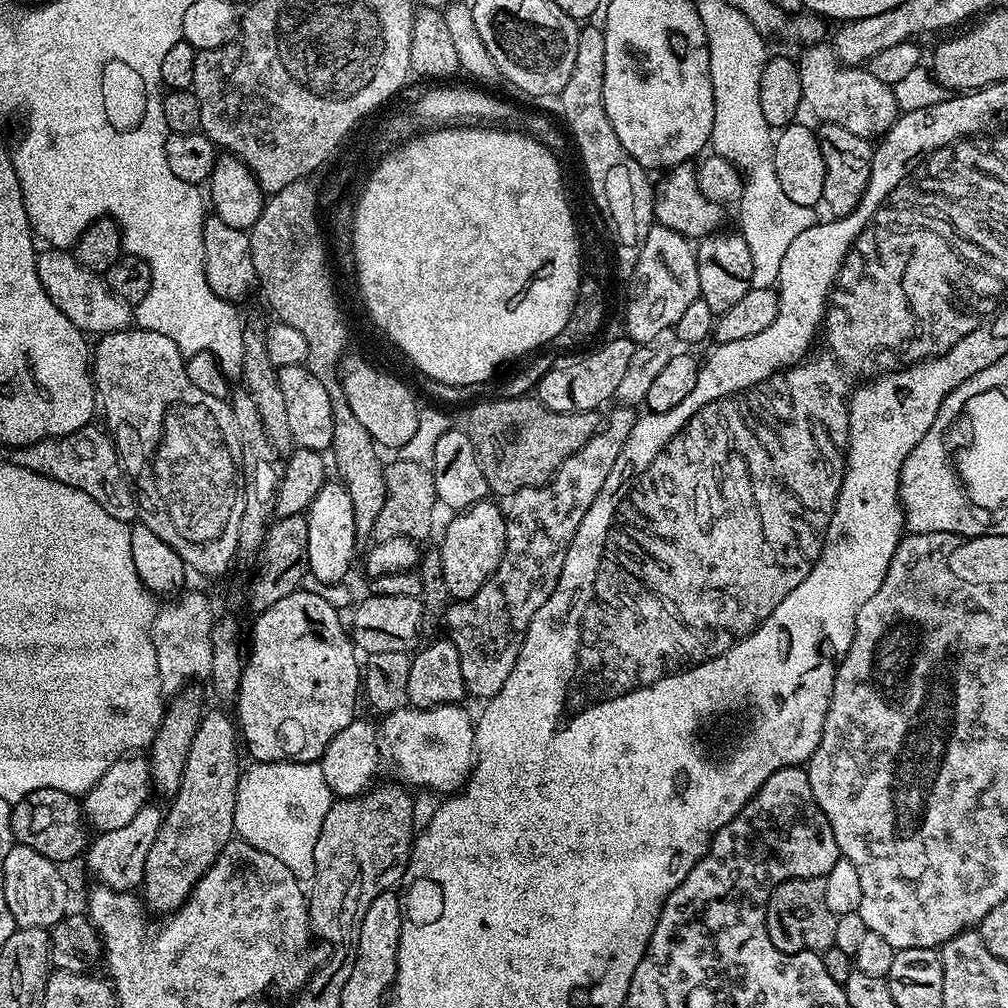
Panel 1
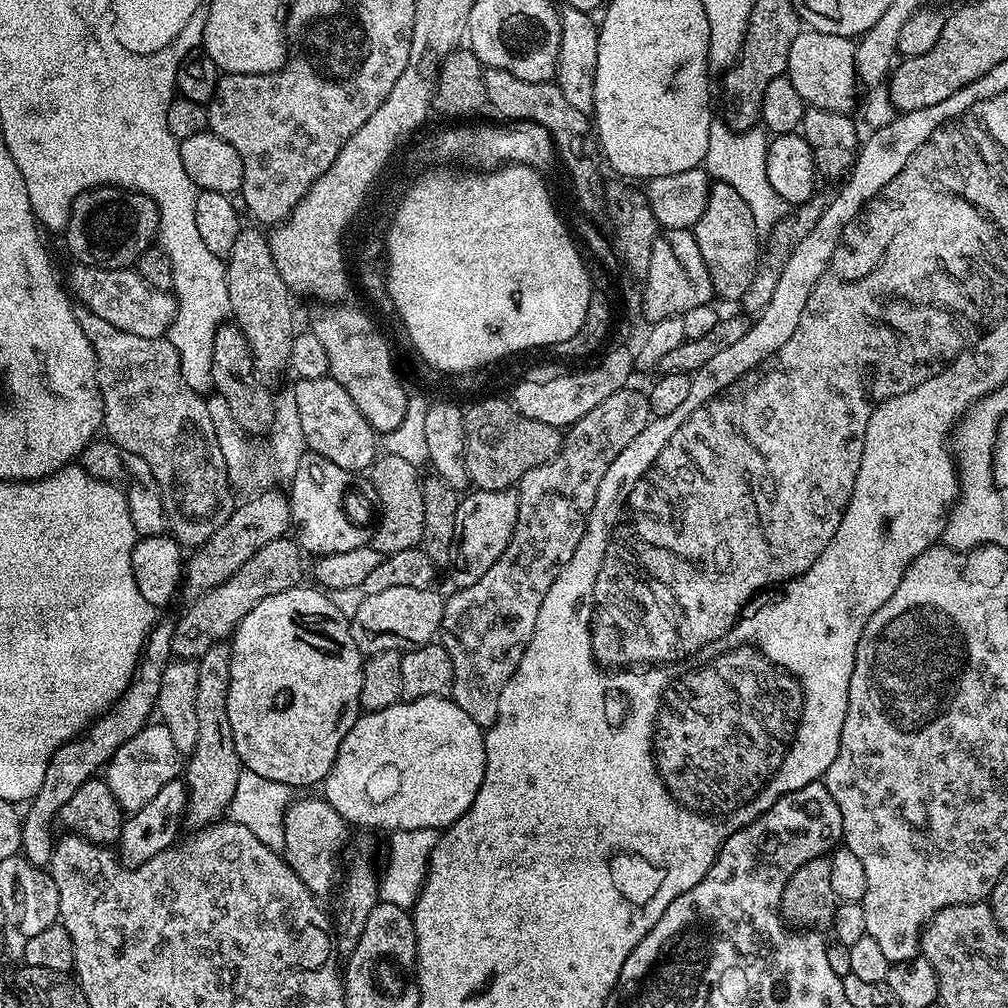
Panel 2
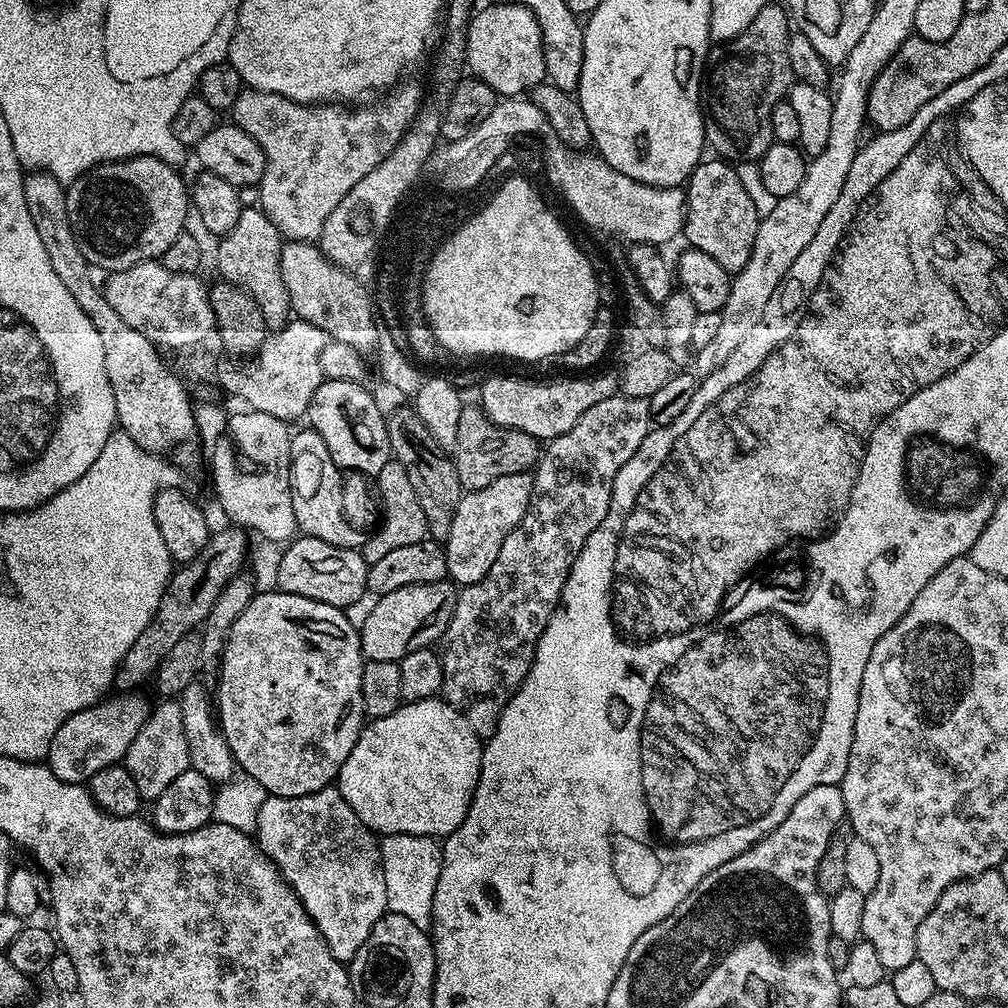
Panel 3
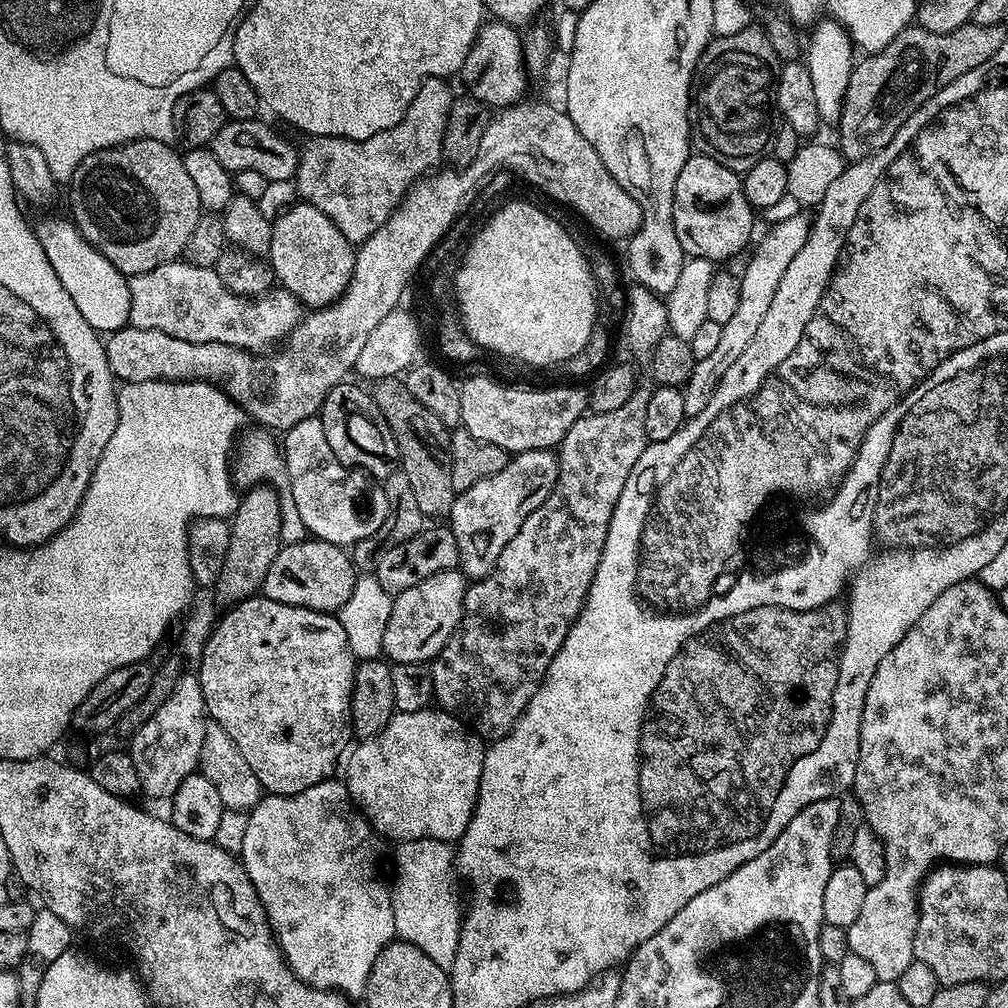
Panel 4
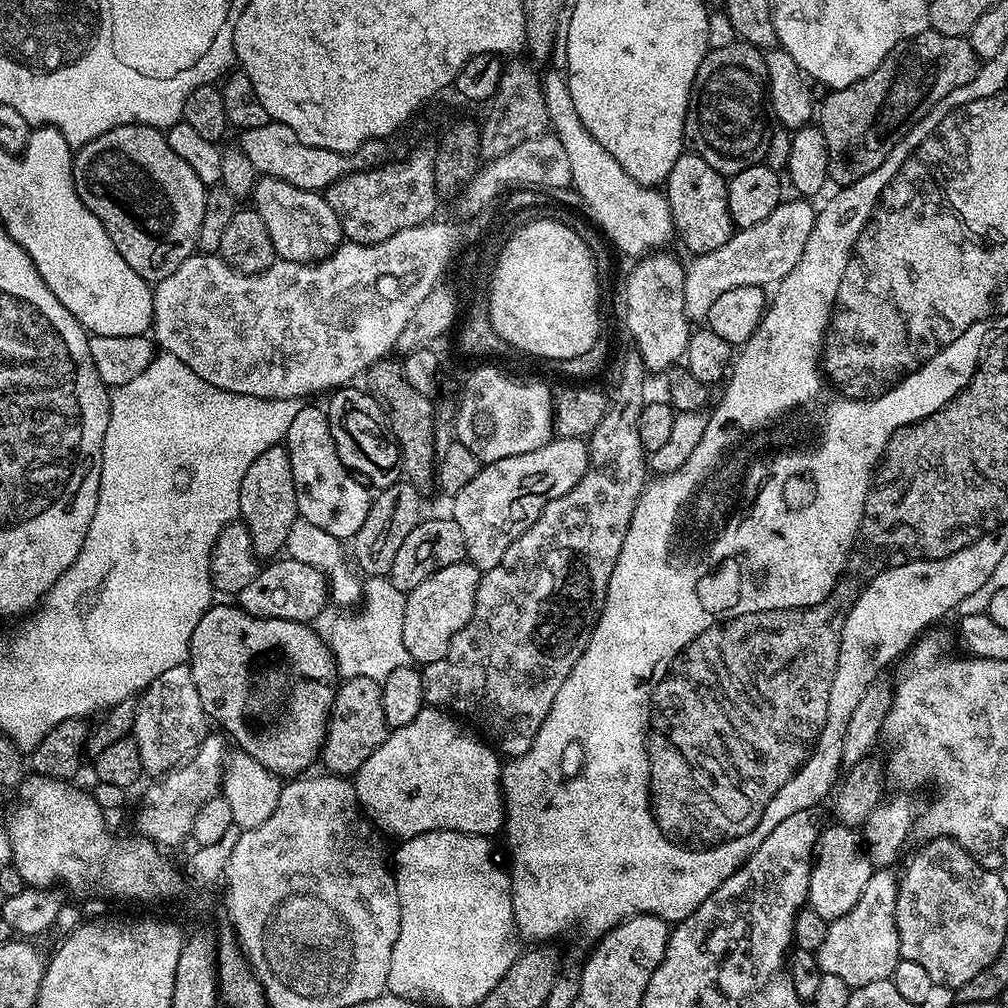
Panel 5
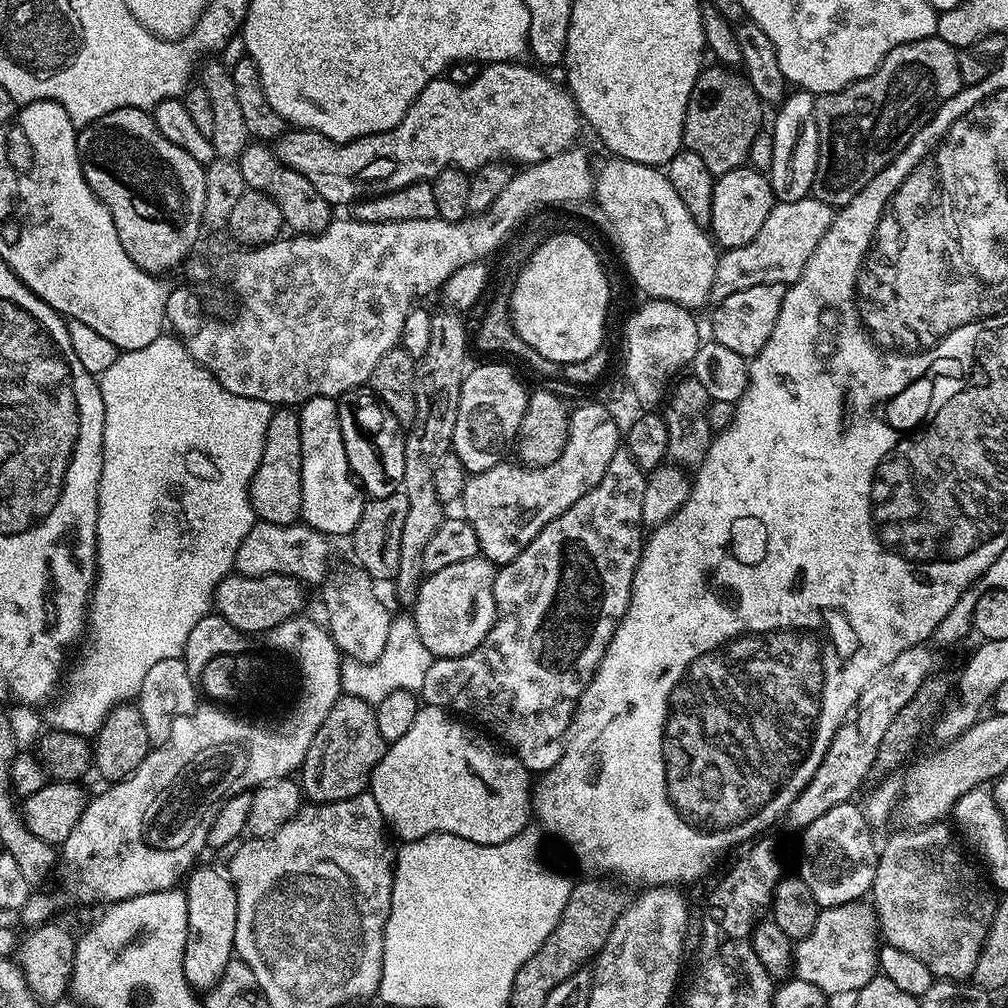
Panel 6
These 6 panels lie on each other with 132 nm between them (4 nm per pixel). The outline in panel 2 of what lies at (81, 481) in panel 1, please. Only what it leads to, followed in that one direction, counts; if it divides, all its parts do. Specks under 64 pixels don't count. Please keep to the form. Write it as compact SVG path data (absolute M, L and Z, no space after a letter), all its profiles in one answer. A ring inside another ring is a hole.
M97 438L85 446L78 460L91 476L97 476L100 480L115 482L120 486L128 484L126 495L130 518L140 536L162 536L169 531L168 515L162 506L162 494L158 486L158 478L154 478L150 466L142 458L130 454L125 448L119 448L112 440Z

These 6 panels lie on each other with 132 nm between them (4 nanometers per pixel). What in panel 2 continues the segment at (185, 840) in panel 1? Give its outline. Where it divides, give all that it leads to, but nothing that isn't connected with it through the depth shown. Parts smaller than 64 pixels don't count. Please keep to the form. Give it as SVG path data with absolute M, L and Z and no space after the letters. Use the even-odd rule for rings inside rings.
M231 643L210 646L206 654L196 661L198 666L198 698L194 698L194 711L198 717L198 746L194 746L186 760L188 786L188 810L186 824L199 830L215 824L225 815L238 786L238 774L242 765L234 750L234 730L230 730L230 718L226 714L226 694L230 690Z

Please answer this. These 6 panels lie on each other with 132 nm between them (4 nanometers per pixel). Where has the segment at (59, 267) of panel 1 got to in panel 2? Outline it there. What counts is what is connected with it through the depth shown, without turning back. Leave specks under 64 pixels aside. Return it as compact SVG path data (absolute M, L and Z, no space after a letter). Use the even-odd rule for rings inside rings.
M79 262L73 263L71 266L73 268L68 272L68 280L66 276L66 284L71 295L83 307L98 314L98 318L110 322L110 326L114 326L118 330L126 330L126 334L138 334L138 338L161 338L167 333L168 327L176 316L176 297L171 291L158 290L153 284L141 278L132 268L95 268Z

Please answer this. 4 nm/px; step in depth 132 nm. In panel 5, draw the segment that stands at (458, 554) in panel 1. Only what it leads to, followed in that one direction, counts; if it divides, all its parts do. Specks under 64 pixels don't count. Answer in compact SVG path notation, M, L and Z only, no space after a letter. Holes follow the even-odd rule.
M581 437L553 438L538 450L514 454L493 464L481 467L457 496L451 497L451 519L462 526L468 551L467 563L486 573L510 550L510 542L517 540L537 520L554 498L562 498L586 474L588 445Z

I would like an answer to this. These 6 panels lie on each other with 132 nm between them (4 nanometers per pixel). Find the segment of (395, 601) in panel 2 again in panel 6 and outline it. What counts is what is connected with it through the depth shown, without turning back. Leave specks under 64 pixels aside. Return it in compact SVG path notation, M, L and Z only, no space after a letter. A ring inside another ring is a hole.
M478 555L421 579L410 615L416 624L418 638L422 638L422 646L426 646L433 658L465 656L484 641L496 623L494 578L497 571L497 565Z

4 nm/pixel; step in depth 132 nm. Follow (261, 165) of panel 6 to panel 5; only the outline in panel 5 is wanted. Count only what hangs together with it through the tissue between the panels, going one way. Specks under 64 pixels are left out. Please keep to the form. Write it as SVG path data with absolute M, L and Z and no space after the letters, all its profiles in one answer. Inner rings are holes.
M260 176L252 189L250 200L262 222L266 222L266 230L270 230L270 242L274 242L274 250L281 260L325 260L342 243L340 219L319 191L302 190L298 186L290 186L290 182L285 180L276 180L273 176Z

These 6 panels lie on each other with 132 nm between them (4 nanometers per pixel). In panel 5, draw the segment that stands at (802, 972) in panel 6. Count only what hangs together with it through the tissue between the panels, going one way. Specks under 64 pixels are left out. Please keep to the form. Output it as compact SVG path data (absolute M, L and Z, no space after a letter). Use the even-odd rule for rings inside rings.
M888 870L873 871L862 898L858 898L854 910L842 914L829 923L825 941L815 958L820 963L823 974L834 974L842 978L849 989L866 986L866 982L878 982L891 977L894 966L902 958L896 925L896 885L895 875Z

